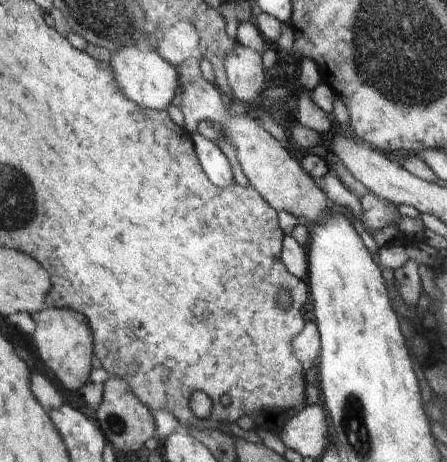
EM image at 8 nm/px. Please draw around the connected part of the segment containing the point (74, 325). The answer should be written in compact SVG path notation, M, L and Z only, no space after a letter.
M45 306L37 313L37 328L27 342L43 360L49 372L67 388L78 391L89 380L91 372L91 358L93 358L94 338L91 338L91 330L87 324L85 315L69 308Z

